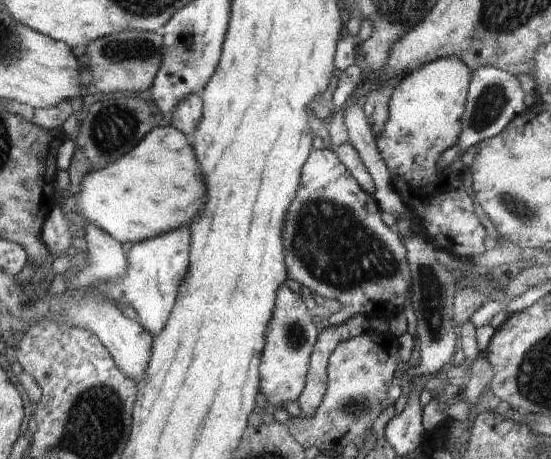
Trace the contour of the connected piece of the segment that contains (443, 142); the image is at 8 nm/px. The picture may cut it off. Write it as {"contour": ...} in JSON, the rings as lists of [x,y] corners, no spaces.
{"contour":[[[457,56],[439,58],[435,62],[419,66],[415,72],[409,73],[396,84],[390,96],[388,119],[383,124],[383,133],[376,137],[376,145],[389,171],[393,188],[403,204],[413,212],[415,222],[419,223],[423,235],[435,249],[454,252],[465,261],[486,251],[487,232],[475,213],[473,195],[468,193],[462,176],[455,174],[450,166],[439,168],[437,162],[441,154],[447,148],[455,148],[459,140],[471,77],[469,68]]]}

